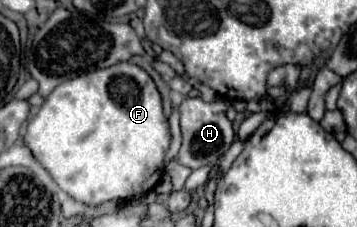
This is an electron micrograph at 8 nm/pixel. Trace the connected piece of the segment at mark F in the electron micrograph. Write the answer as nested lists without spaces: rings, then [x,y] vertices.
[[[125,61],[125,63],[117,63],[113,67],[107,67],[107,69],[97,69],[97,71],[91,71],[91,73],[85,73],[85,75],[79,75],[75,79],[69,79],[65,83],[61,83],[47,99],[45,103],[41,105],[41,109],[37,111],[37,115],[31,117],[29,125],[27,125],[27,131],[23,135],[23,141],[25,145],[29,147],[29,151],[33,153],[33,157],[49,171],[49,175],[55,179],[55,183],[67,193],[71,195],[75,201],[83,203],[83,205],[89,205],[89,207],[99,207],[99,205],[105,205],[109,201],[131,201],[133,197],[139,197],[143,193],[149,193],[151,189],[157,187],[157,183],[161,181],[163,173],[165,173],[165,155],[167,155],[167,149],[169,149],[169,121],[163,113],[163,107],[161,107],[161,95],[153,83],[153,79],[137,65]]]

